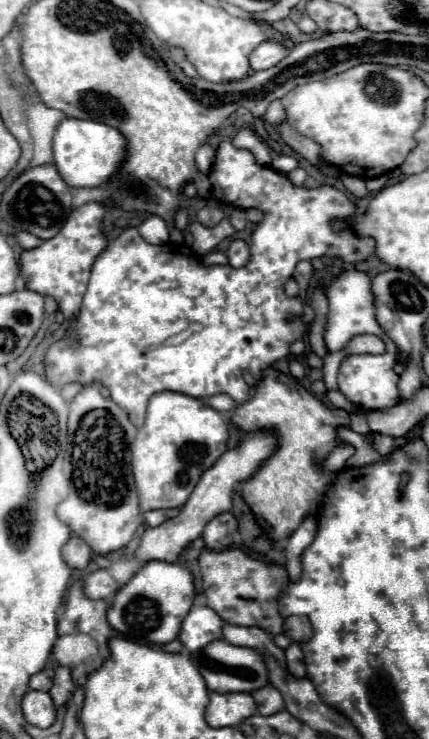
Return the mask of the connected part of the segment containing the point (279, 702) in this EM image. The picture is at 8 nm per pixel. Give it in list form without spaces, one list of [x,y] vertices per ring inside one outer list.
[[[264,686],[264,688],[258,688],[252,692],[252,698],[256,700],[258,704],[258,712],[262,716],[270,716],[270,714],[276,714],[284,708],[284,700],[280,696],[280,692],[274,688],[274,686]]]

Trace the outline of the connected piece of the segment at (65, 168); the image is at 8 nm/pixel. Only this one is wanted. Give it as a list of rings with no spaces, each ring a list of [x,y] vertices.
[[[66,118],[54,134],[54,164],[64,182],[72,188],[96,188],[106,184],[118,172],[126,154],[128,142],[124,134],[102,122]]]

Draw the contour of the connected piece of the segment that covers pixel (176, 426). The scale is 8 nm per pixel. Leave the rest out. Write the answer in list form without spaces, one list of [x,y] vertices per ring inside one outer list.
[[[160,392],[150,398],[146,422],[132,442],[132,472],[144,512],[158,508],[182,508],[204,470],[218,460],[228,446],[226,420],[186,394]]]

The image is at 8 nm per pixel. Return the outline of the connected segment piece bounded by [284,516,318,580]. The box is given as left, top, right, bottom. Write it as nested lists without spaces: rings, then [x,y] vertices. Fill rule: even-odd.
[[[308,516],[294,532],[292,536],[288,538],[286,542],[286,568],[288,568],[288,574],[290,574],[290,580],[298,580],[300,578],[300,572],[302,572],[302,566],[300,566],[300,556],[302,552],[312,544],[314,536],[316,536],[316,518],[314,516]]]

